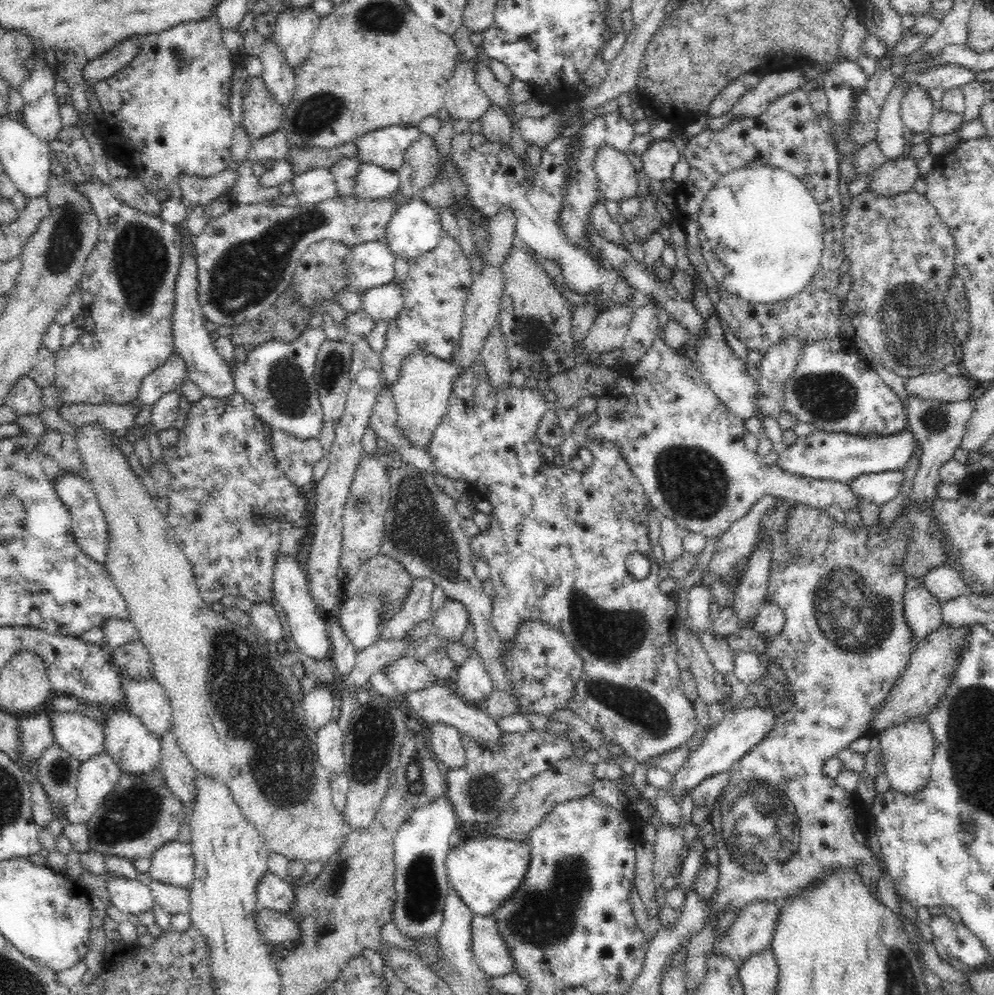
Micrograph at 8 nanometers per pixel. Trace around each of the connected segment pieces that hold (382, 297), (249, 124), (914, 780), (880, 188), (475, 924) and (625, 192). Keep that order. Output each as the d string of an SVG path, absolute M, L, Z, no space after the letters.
M394 282L360 293L361 308L374 319L374 326L380 320L392 321L402 310L404 299L402 289Z
M250 77L243 84L243 125L251 140L278 131L282 120L282 105L275 104L264 79Z
M915 717L894 724L878 734L884 758L885 774L891 789L902 794L914 795L924 789L931 779L931 760L934 737L925 717Z
M902 155L876 167L870 174L867 188L878 196L896 196L912 191L917 178L921 178L917 162L909 155Z
M472 916L472 949L478 966L488 977L506 976L515 972L510 949L497 929L496 916Z
M602 144L592 162L599 190L607 200L618 203L638 194L637 170L630 163L627 152Z

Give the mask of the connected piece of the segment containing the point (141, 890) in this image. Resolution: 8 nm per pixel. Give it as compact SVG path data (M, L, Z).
M113 876L104 880L110 901L125 915L140 916L142 913L152 911L156 905L147 883Z

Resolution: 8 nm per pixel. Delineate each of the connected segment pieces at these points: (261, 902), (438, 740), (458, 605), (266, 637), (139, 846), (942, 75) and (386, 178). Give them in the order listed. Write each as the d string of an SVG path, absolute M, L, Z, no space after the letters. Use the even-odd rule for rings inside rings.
M268 871L258 882L256 899L258 899L258 906L263 909L288 914L294 906L293 886Z
M428 723L430 730L430 748L442 760L445 769L457 769L466 762L461 734L454 726L440 723Z
M447 598L440 609L435 612L433 633L443 640L461 640L462 633L469 622L469 611L459 600Z
M259 602L252 605L249 612L251 628L257 632L265 642L280 642L284 636L282 624L276 615L274 607L270 603Z
M161 769L149 775L130 775L121 771L115 787L87 822L90 851L100 852L104 858L122 856L134 863L138 858L150 858L157 848L176 839L179 828L187 821L184 804L170 791Z
M946 65L934 68L932 72L916 72L911 67L902 68L902 79L909 83L917 84L923 88L932 99L935 112L941 109L943 93L951 88L964 86L968 81L974 81L975 74L966 68Z
M361 163L355 180L354 196L359 200L386 200L399 185L397 171L378 167L372 163Z

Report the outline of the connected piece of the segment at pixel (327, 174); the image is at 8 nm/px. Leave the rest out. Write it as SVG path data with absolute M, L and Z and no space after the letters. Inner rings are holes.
M312 167L289 177L300 204L314 205L336 198L337 184L331 170Z

